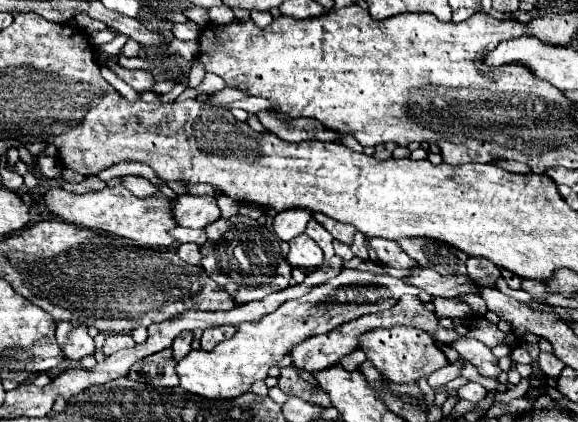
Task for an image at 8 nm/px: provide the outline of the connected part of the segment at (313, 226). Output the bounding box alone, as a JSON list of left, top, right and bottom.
[305,220,335,258]

